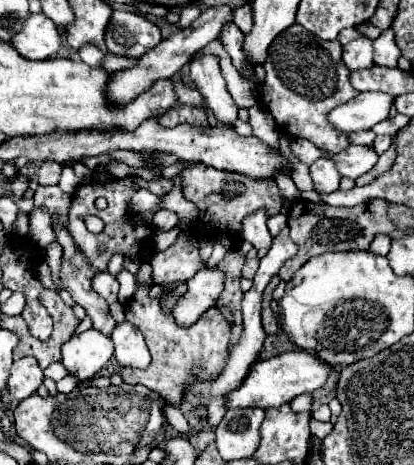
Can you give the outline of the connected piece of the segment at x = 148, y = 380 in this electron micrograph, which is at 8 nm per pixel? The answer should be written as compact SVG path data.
M179 281L175 288L167 288L163 286L163 290L151 298L149 290L155 286L155 282L151 284L137 284L137 290L133 294L133 298L125 304L125 318L129 322L133 322L141 334L145 336L145 342L149 346L151 352L151 364L143 370L139 368L121 368L121 378L127 384L143 384L149 390L161 394L171 406L181 406L183 396L187 386L195 384L195 382L211 382L213 378L217 378L217 372L221 372L221 366L225 366L225 358L227 358L227 350L231 346L231 324L225 320L225 316L217 310L217 308L209 308L199 320L197 324L189 326L189 328L181 328L175 324L175 318L167 312L163 312L160 299L164 294L173 296L183 295L187 291L185 282Z

